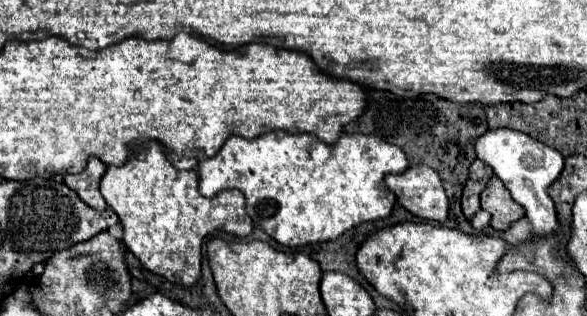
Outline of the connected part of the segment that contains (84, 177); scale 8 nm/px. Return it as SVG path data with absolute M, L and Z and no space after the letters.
M89 158L89 164L81 174L65 176L65 184L73 192L77 192L77 196L87 206L91 206L93 210L99 210L99 212L107 208L107 204L103 202L103 196L99 194L99 182L101 182L101 176L105 174L105 170L107 170L105 164L101 164L97 158Z

